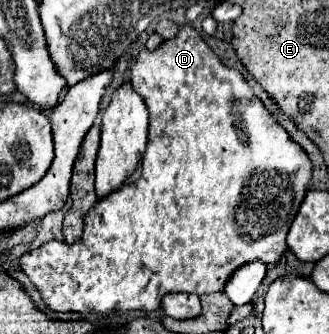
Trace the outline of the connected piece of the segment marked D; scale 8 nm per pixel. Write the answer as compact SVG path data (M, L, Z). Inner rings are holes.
M185 24L179 28L177 36L171 40L161 42L161 46L153 52L149 50L141 50L139 56L135 58L135 64L131 68L131 84L133 88L145 98L145 104L149 108L149 142L147 142L147 150L145 156L141 160L141 178L135 184L127 184L121 186L117 190L113 190L107 198L101 198L87 214L83 220L83 236L79 242L75 244L67 244L67 242L45 242L43 246L31 250L29 254L23 254L19 258L19 266L21 270L35 282L35 286L39 288L43 300L49 304L51 310L77 310L77 312L111 312L113 308L117 310L155 310L161 308L161 296L165 296L167 292L193 292L193 294L209 294L209 292L221 292L221 286L225 284L225 278L229 278L229 274L233 274L233 270L237 270L237 266L243 266L245 262L265 262L265 264L273 264L277 262L283 252L287 250L287 230L291 226L291 222L295 220L295 214L301 208L301 202L305 198L307 192L307 184L311 180L313 174L313 164L309 160L309 156L305 154L305 150L287 134L287 130L277 124L273 112L269 112L265 108L265 104L253 94L253 90L249 88L245 76L235 70L225 66L219 56L207 46L207 42L201 38L201 34ZM217 162L221 162L221 166L229 166L229 170L225 170L225 178L221 178L221 194L217 194Z

